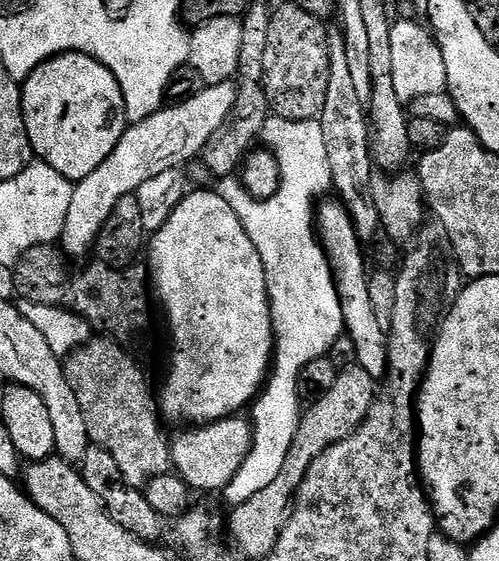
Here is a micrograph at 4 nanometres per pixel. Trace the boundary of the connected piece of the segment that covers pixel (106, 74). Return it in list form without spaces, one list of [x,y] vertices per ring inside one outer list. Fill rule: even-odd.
[[[57,54],[34,68],[32,75],[23,79],[22,97],[33,155],[73,184],[90,176],[114,152],[130,125],[114,72],[85,54]]]

